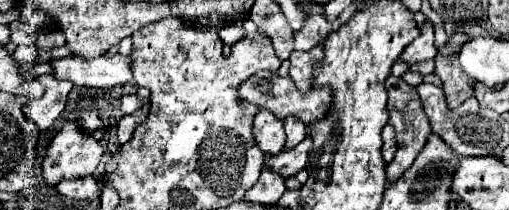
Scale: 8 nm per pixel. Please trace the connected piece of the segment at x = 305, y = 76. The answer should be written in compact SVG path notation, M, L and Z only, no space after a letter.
M322 44L306 50L306 52L292 52L290 56L290 78L296 82L296 86L300 90L308 90L312 84L310 80L314 80L314 64L318 64L318 60L322 60Z

